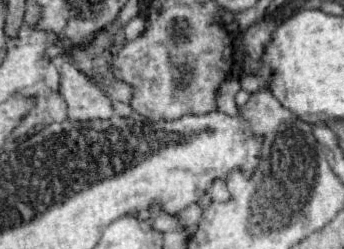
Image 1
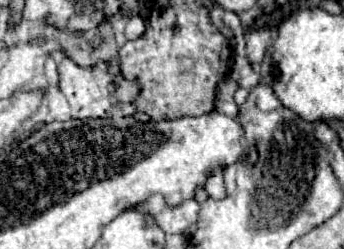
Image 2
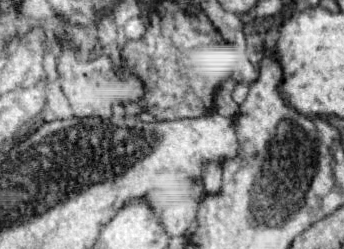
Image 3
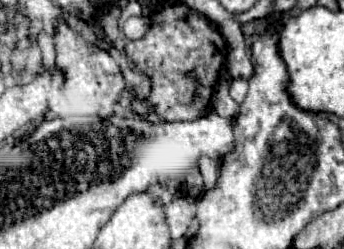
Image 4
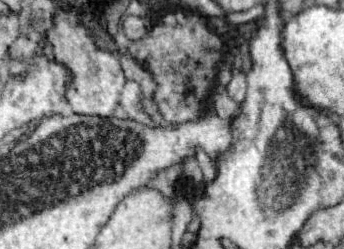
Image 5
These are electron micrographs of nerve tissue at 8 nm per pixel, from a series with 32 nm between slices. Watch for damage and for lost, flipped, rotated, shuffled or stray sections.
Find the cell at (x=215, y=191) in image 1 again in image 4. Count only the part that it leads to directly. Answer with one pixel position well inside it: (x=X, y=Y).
(x=210, y=170)

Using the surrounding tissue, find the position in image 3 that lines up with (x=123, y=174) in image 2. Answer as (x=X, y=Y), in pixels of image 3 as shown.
(x=123, y=174)

